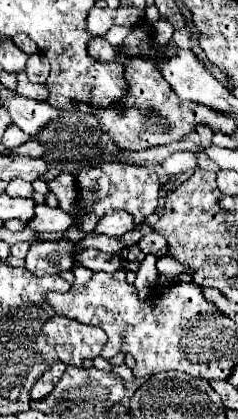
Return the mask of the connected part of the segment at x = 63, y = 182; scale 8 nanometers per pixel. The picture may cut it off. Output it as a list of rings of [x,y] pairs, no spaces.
[[[63,172],[57,178],[47,182],[49,192],[53,192],[59,200],[59,208],[63,208],[65,212],[75,210],[77,206],[77,194],[75,194],[75,182],[73,182],[73,174]]]

